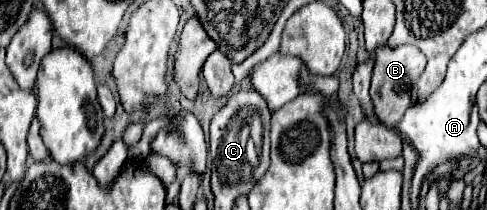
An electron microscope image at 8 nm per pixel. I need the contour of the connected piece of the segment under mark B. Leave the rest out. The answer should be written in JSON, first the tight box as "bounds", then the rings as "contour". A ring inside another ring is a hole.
{"bounds":[370,46,426,132],"contour":[[[380,46],[374,52],[374,72],[372,72],[372,86],[370,86],[370,98],[374,104],[374,116],[378,122],[386,124],[388,128],[394,128],[398,132],[398,122],[406,114],[406,110],[412,106],[410,100],[410,88],[418,80],[426,66],[424,54],[416,46]]]}

